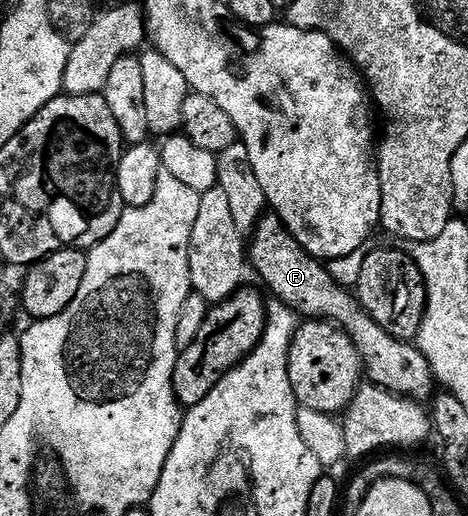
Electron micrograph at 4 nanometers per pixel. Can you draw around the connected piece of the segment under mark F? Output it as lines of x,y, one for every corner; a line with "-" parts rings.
266,214
262,217
251,233
247,253
251,271
260,275
261,282
276,295
273,297
279,303
285,304
301,317
327,320
348,333
371,383
396,396
407,396
409,400
428,402
433,399
438,381
430,362
420,353
419,347
407,340
394,338
381,324
374,322
359,299
345,285
337,282
331,271
293,238
279,216

